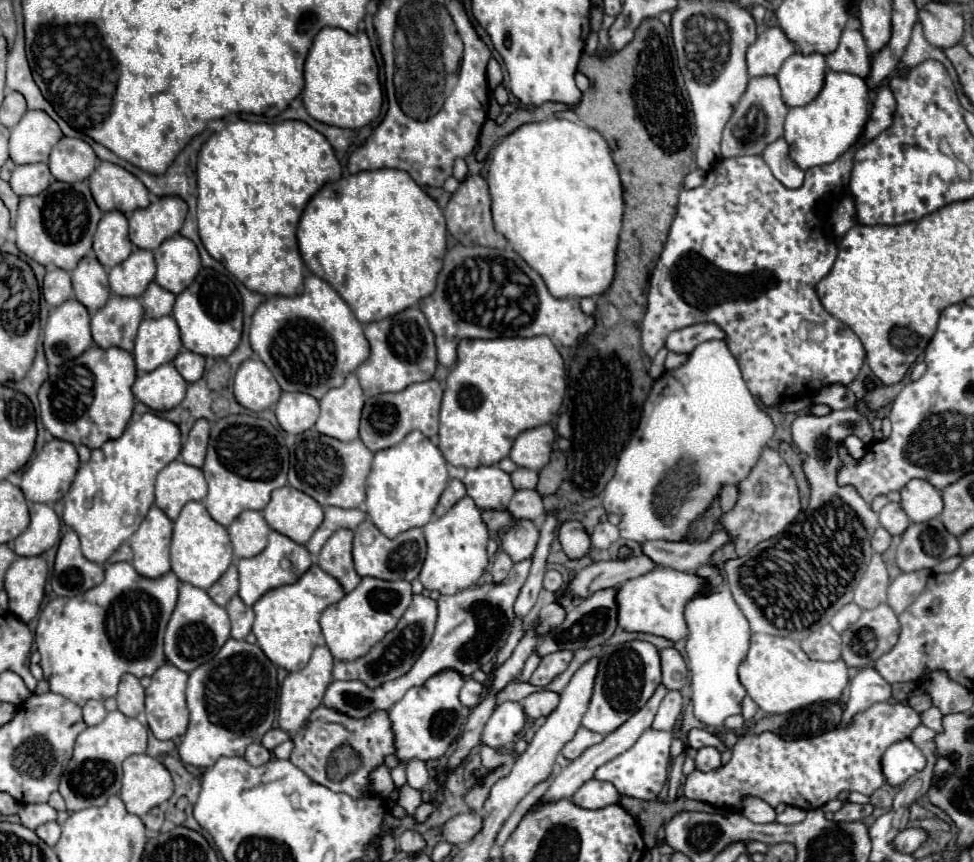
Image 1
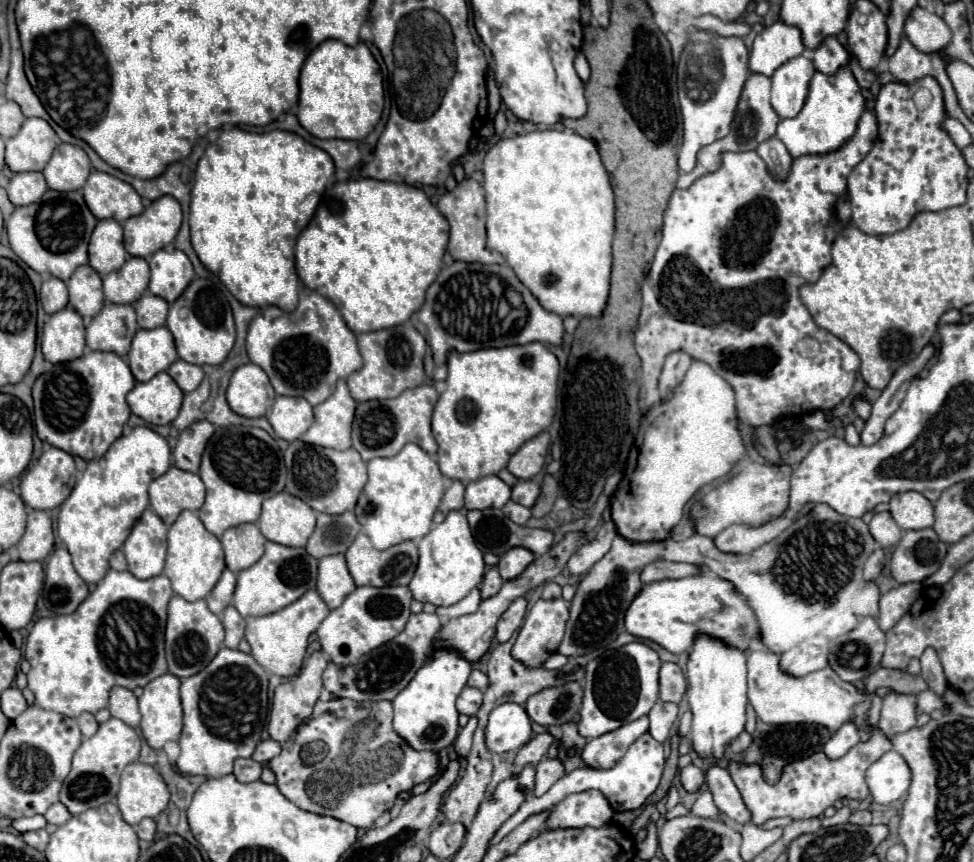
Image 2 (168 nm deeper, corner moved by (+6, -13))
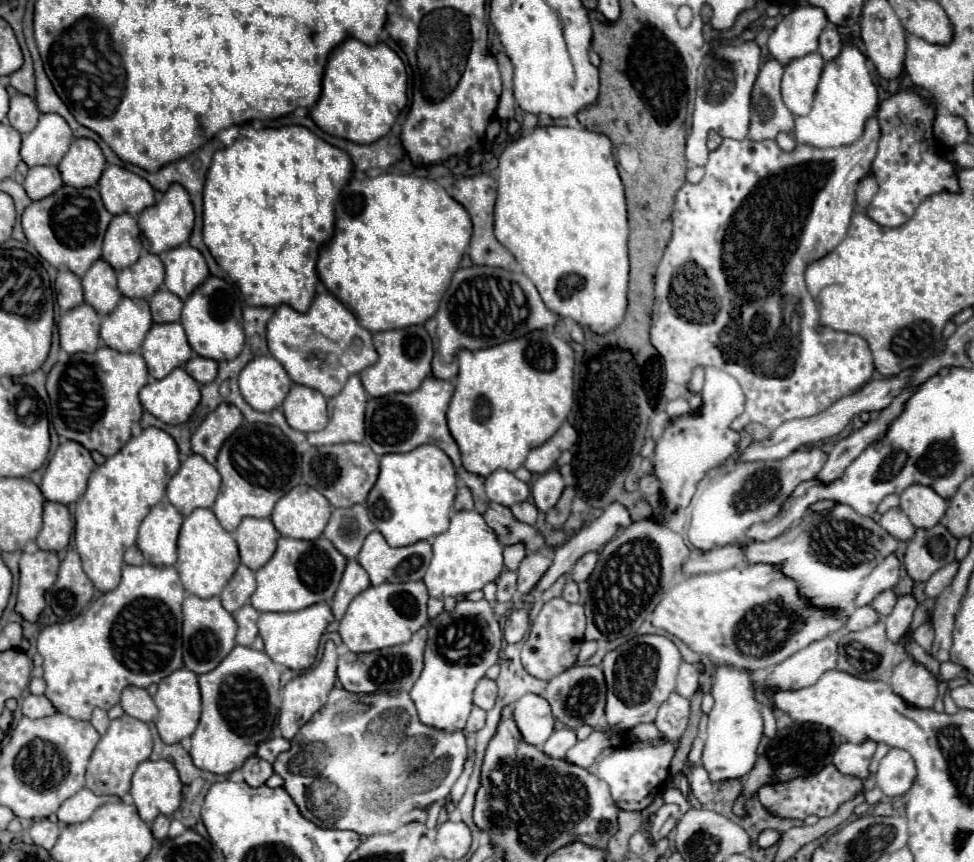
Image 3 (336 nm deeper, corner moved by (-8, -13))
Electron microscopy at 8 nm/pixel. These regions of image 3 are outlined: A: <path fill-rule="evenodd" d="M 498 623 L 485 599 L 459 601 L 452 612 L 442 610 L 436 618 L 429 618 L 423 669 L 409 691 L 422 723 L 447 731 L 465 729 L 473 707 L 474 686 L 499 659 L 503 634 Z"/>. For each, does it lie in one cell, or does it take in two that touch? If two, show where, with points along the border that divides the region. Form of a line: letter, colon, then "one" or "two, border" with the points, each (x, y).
A: one

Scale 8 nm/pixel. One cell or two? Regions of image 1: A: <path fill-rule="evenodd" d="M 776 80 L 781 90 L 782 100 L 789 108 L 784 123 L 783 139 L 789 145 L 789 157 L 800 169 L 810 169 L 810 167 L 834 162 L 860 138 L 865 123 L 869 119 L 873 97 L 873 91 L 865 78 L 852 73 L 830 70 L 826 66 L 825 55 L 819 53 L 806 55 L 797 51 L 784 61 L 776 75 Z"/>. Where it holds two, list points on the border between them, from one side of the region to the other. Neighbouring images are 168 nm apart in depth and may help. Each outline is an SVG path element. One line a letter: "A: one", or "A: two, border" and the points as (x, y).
A: two, border (827, 68), (822, 76), (823, 83), (817, 95), (806, 104), (789, 108)

